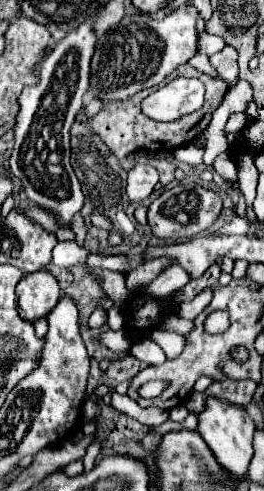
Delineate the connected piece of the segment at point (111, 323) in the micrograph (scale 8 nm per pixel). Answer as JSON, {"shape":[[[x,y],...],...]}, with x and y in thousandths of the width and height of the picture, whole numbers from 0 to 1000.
{"shape":[[[428,623],[405,635],[405,658],[420,672],[447,674],[470,666],[470,633],[451,625]]]}

